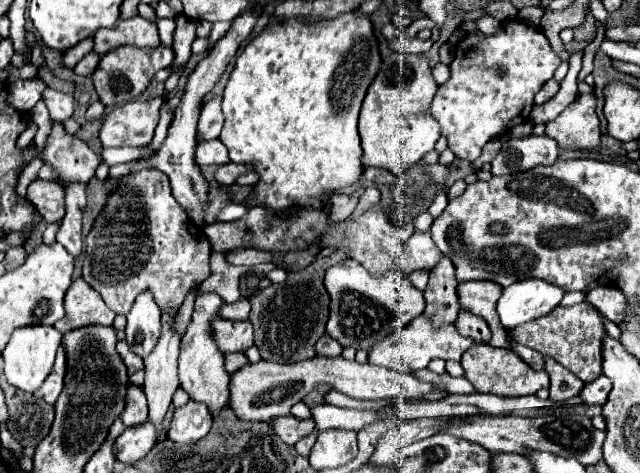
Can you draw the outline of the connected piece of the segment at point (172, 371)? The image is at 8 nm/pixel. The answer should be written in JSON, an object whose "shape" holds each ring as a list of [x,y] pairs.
{"shape":[[[163,314],[161,322],[163,322],[163,336],[159,338],[159,344],[155,346],[155,352],[151,352],[151,356],[147,356],[145,360],[145,384],[143,384],[143,392],[147,396],[147,404],[149,404],[149,422],[155,426],[157,430],[157,440],[155,442],[163,442],[167,438],[167,430],[163,426],[163,416],[167,412],[167,408],[171,406],[171,396],[175,394],[175,390],[179,388],[179,380],[177,380],[177,354],[179,354],[179,336],[169,328],[175,316],[171,314]]]}

